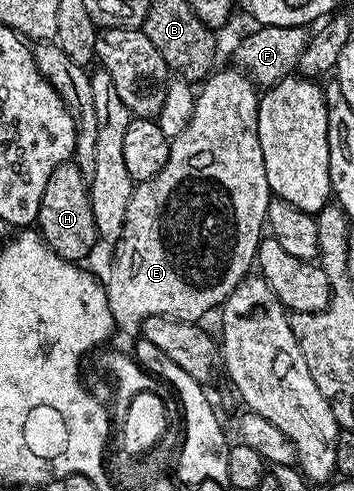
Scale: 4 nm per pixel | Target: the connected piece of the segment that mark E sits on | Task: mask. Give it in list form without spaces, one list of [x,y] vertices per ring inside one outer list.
[[[231,69],[232,71],[213,70],[207,79],[199,84],[194,98],[196,104],[192,110],[190,121],[182,133],[170,142],[170,157],[166,157],[166,165],[154,173],[146,181],[136,183],[132,189],[130,205],[126,205],[126,219],[120,239],[114,244],[116,256],[112,263],[116,271],[112,271],[106,278],[106,290],[108,293],[108,304],[112,314],[112,322],[117,328],[132,327],[139,328],[146,317],[151,315],[165,315],[167,319],[177,319],[183,323],[196,323],[203,315],[208,315],[217,310],[230,297],[230,293],[239,283],[244,280],[245,275],[253,270],[256,262],[256,251],[259,249],[260,241],[266,231],[267,209],[274,198],[270,185],[266,181],[266,161],[262,161],[262,145],[258,141],[258,121],[256,120],[256,109],[258,106],[258,88],[243,71]]]

